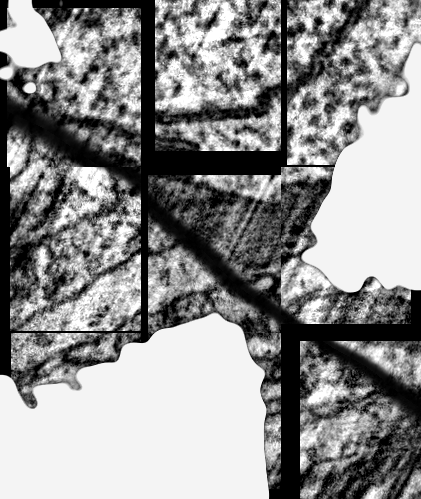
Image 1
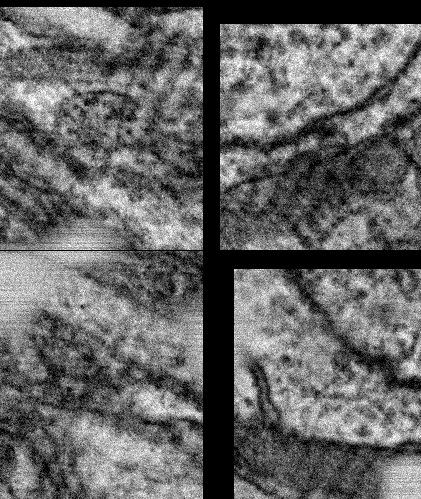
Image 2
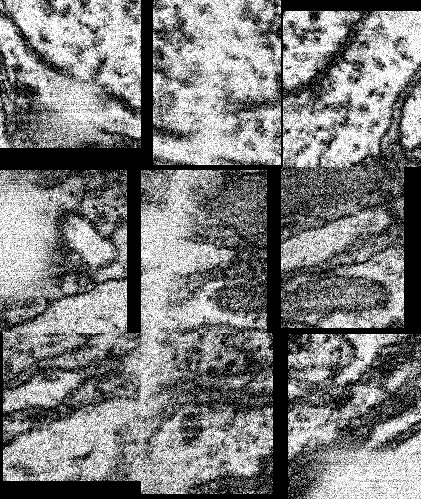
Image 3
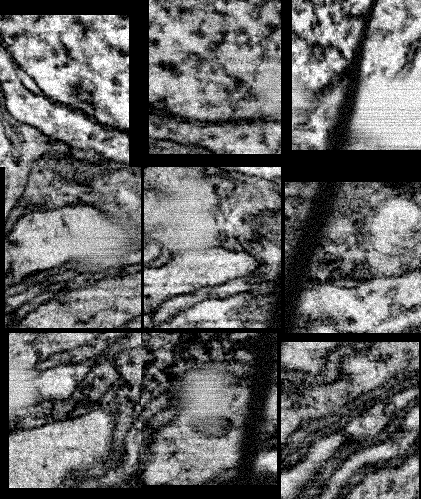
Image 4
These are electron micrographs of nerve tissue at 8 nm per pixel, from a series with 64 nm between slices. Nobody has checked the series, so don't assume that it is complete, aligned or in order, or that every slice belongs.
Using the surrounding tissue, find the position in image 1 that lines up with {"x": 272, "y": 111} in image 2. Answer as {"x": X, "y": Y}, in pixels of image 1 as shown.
{"x": 160, "y": 88}

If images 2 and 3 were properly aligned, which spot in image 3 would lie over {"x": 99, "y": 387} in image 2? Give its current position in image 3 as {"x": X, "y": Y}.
{"x": 104, "y": 378}

